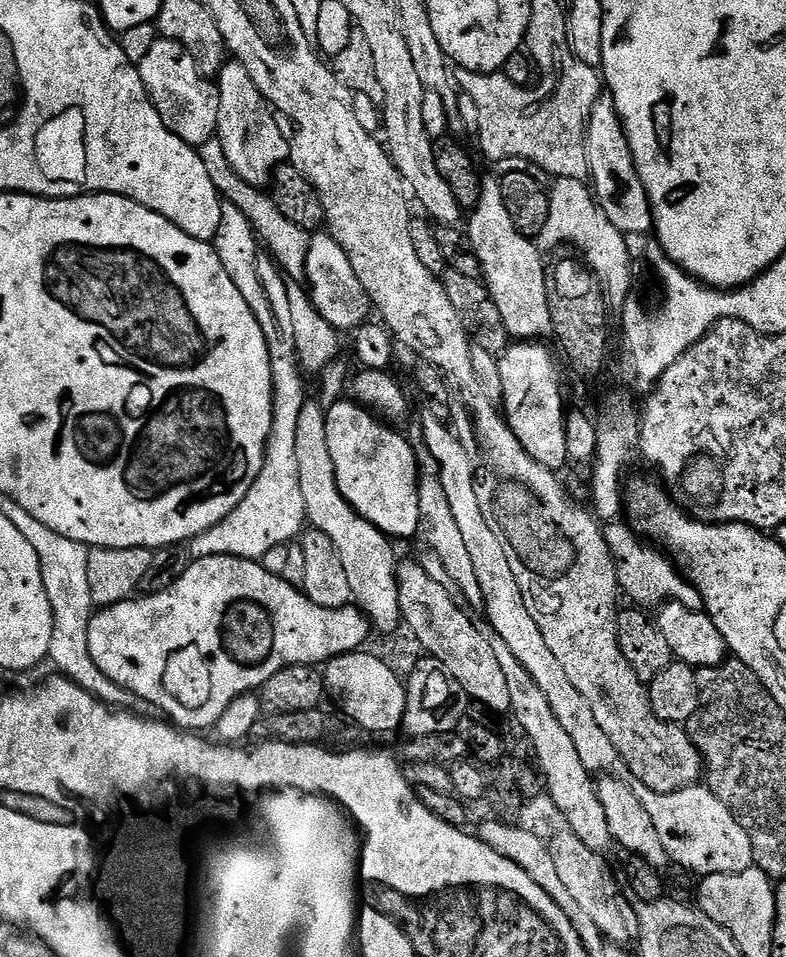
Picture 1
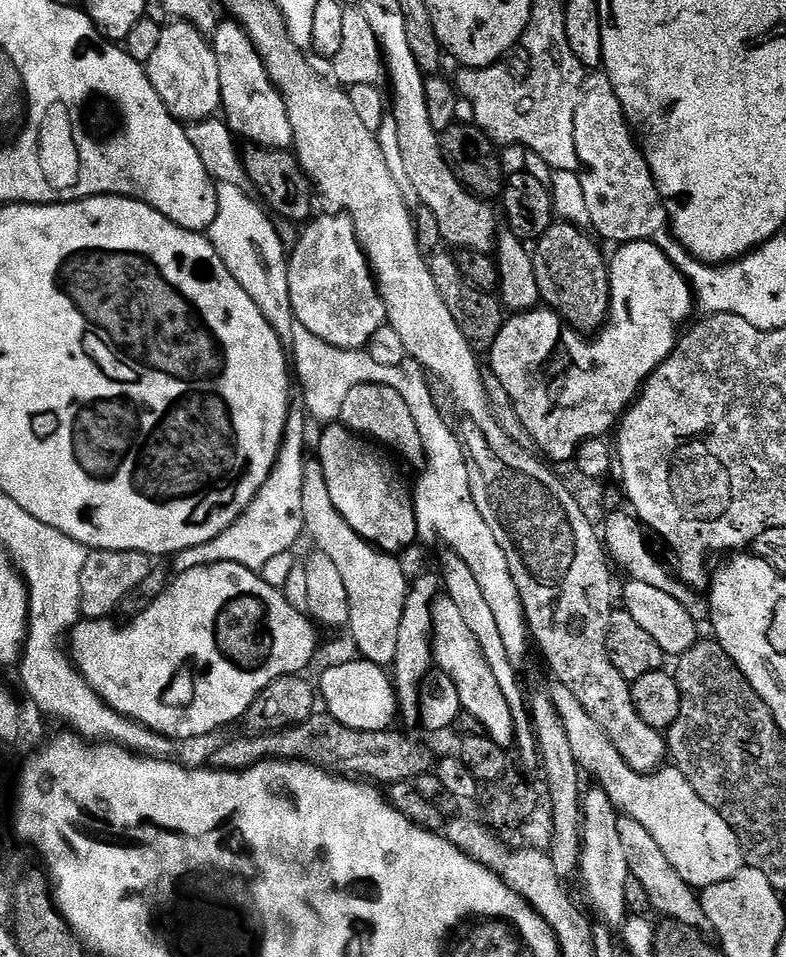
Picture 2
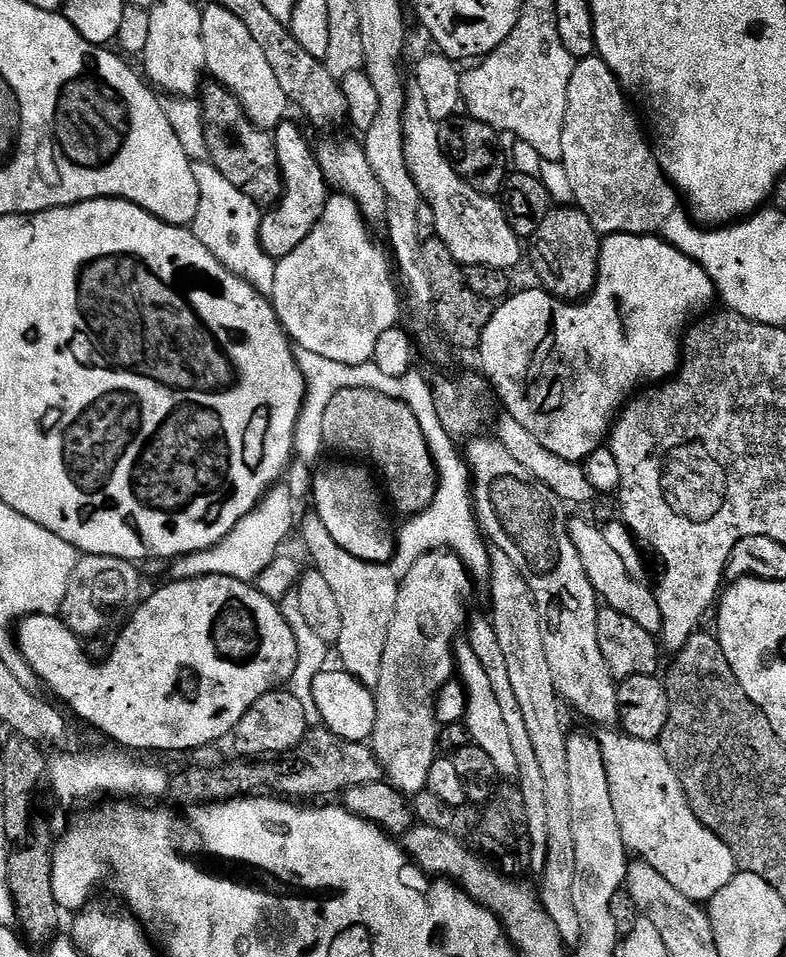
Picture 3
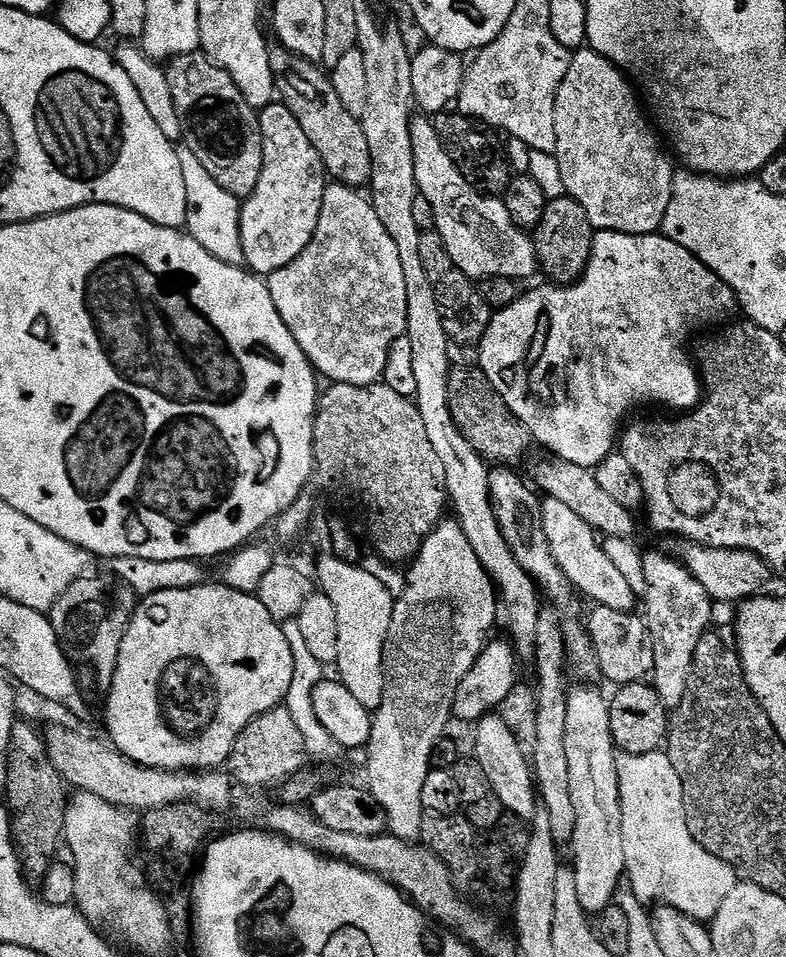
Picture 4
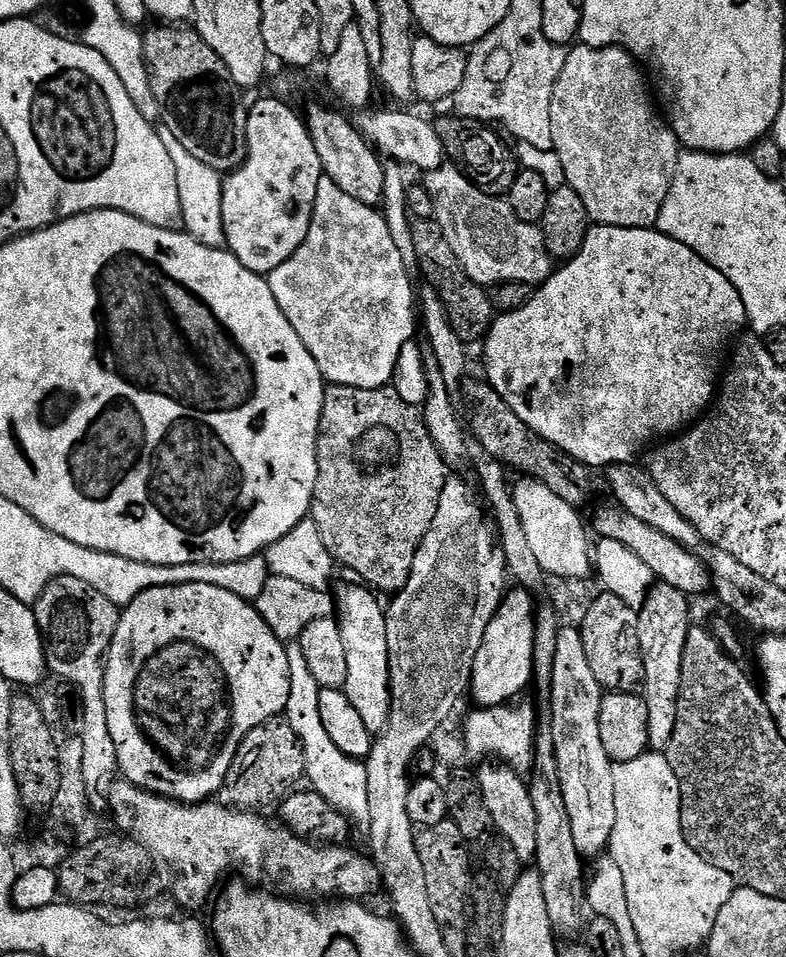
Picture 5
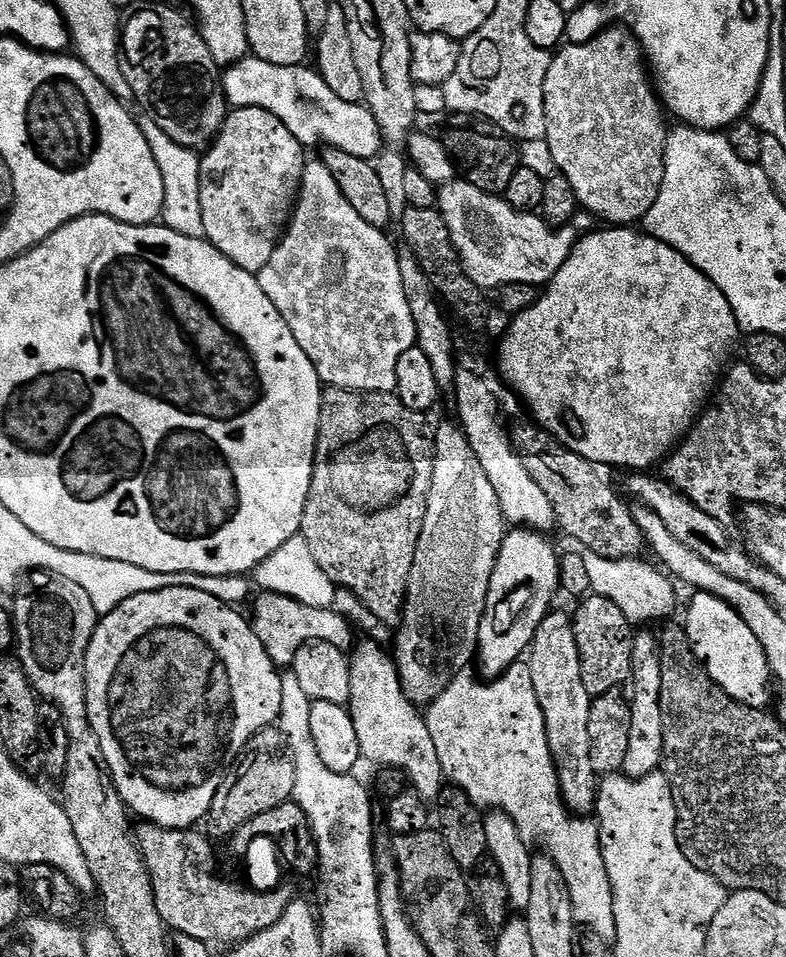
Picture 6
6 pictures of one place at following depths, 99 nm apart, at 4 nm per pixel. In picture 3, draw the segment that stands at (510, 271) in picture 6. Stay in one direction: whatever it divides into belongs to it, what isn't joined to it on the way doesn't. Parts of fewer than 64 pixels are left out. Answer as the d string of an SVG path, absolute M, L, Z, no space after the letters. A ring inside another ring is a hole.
M408 88L408 101L404 107L404 157L406 166L414 178L414 182L420 191L420 199L434 210L434 222L436 223L436 236L442 242L446 242L446 250L454 254L454 258L461 266L494 266L512 270L512 267L520 260L521 237L510 230L510 222L506 218L504 209L500 207L499 199L478 194L465 180L450 166L446 154L442 150L440 141L440 126L437 120L430 118L426 111L426 102L422 98L419 88Z

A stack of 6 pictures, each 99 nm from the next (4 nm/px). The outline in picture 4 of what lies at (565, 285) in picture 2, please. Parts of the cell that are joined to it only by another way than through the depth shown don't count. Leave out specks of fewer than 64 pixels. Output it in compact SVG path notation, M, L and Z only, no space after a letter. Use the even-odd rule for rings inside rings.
M567 194L557 200L549 200L542 214L542 222L534 229L536 246L536 262L541 273L549 276L556 286L574 284L586 270L592 257L592 237L594 229L590 218L586 218L586 210L578 206L578 202Z

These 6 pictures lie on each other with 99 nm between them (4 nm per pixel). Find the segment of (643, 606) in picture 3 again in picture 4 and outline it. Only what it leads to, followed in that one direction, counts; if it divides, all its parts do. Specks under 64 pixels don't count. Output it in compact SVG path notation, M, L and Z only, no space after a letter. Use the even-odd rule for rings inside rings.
M548 498L541 503L540 513L542 514L542 526L546 534L546 542L550 542L550 550L554 554L554 562L566 574L566 578L571 582L573 589L584 596L589 596L593 605L609 608L610 610L620 610L622 612L635 613L638 608L637 593L632 591L632 587L622 578L618 566L610 562L610 558L604 553L601 547L602 540L597 532L574 510L569 510L562 502Z

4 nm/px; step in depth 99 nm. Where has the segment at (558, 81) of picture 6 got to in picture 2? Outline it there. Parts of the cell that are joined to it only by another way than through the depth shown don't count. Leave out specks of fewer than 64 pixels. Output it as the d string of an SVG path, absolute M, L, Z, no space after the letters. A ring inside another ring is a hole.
M592 70L584 77L574 114L574 146L582 169L579 177L582 182L582 195L586 198L587 223L596 227L595 235L601 241L613 240L613 245L616 246L639 240L652 240L663 229L660 227L665 227L664 205L660 203L656 183L650 174L650 166L644 161L637 137L629 128L622 106L614 94L614 86L603 71Z

